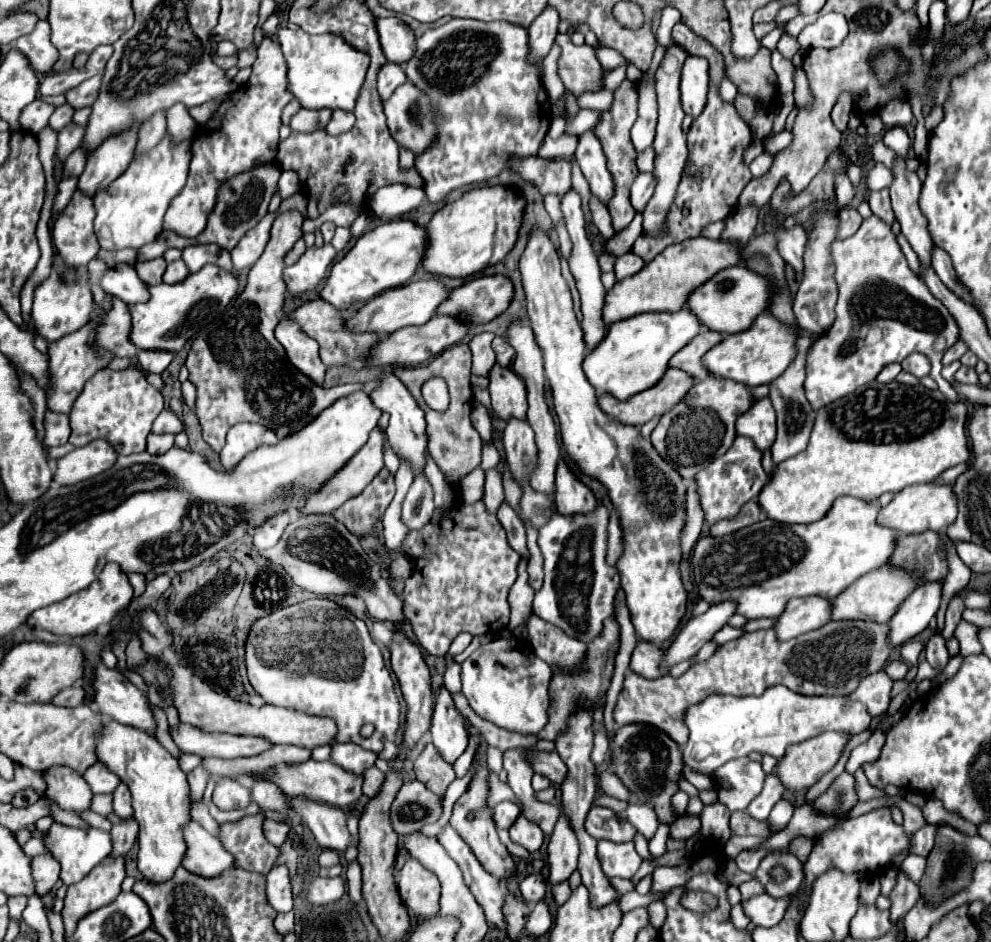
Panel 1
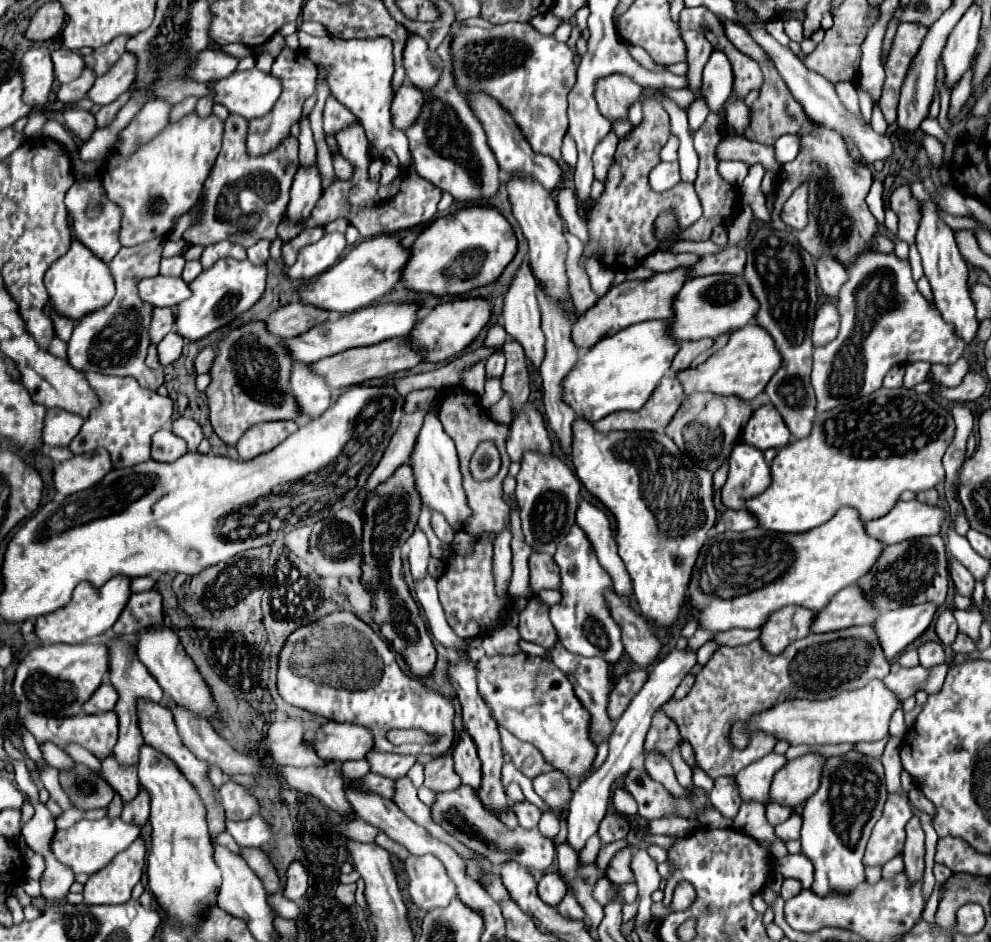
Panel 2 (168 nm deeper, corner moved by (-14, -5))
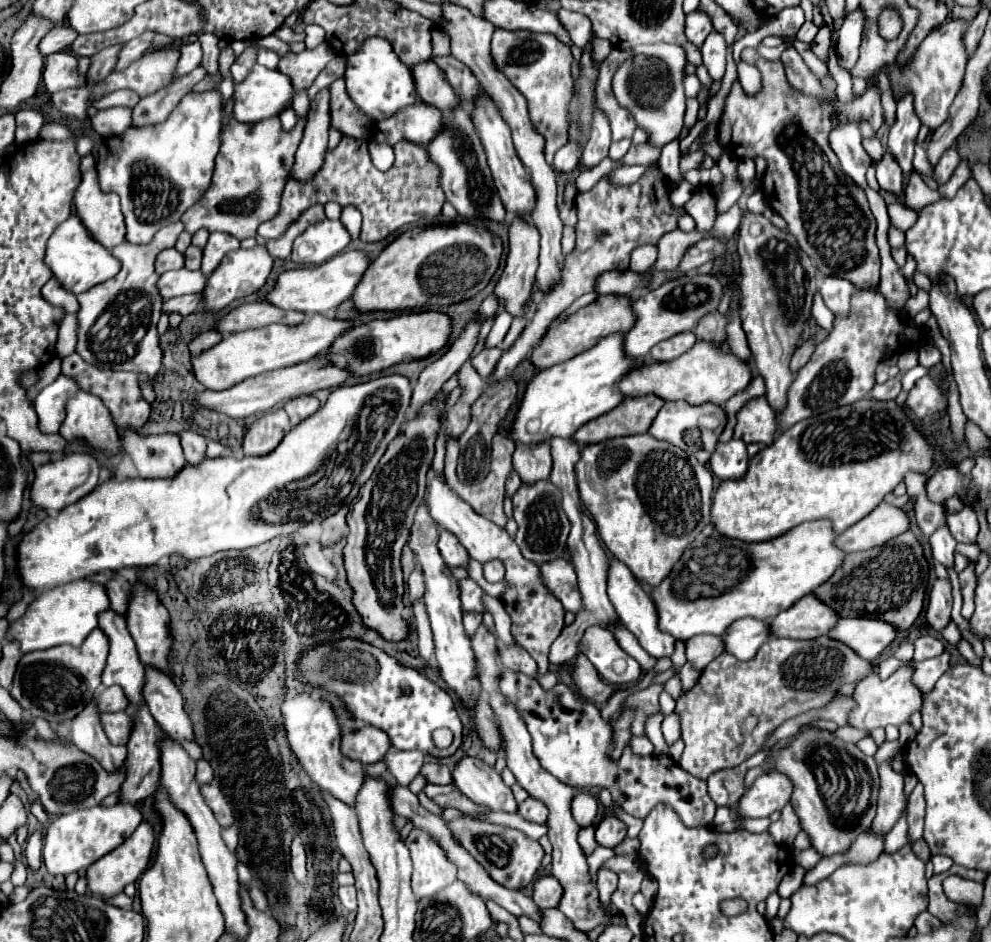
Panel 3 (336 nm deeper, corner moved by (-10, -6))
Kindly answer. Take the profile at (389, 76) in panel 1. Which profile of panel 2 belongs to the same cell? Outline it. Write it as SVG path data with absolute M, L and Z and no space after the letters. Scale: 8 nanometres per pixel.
M403 84L393 100L391 106L391 122L397 130L407 130L415 124L415 118L419 118L419 110L423 108L425 94L419 92L419 88L411 84Z

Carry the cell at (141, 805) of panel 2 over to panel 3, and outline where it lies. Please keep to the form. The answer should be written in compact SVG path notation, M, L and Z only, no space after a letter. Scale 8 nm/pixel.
M143 707L139 727L135 727L135 735L127 743L127 777L121 785L121 803L137 805L155 791L159 781L159 751L155 743L159 735L165 737L165 731L151 719L147 707Z

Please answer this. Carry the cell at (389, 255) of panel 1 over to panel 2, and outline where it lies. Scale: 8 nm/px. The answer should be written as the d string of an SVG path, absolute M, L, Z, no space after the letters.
M381 234L381 236L359 242L335 266L331 266L331 270L323 272L319 278L311 282L301 284L297 288L297 294L303 302L313 304L315 308L321 308L327 312L349 314L349 312L369 306L371 302L379 300L389 290L393 290L401 278L401 270L407 258L409 258L409 250L399 244L397 236Z

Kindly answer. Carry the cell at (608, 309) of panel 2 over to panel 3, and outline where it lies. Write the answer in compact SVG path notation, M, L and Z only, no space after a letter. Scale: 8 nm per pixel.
M599 295L593 303L589 303L587 307L579 309L577 313L569 315L563 323L551 327L541 345L533 351L533 365L537 365L539 369L547 369L553 367L557 363L563 363L583 351L587 351L589 347L593 347L599 339L617 333L617 331L629 331L629 327L635 325L635 311L631 307L631 297L623 297L623 295Z

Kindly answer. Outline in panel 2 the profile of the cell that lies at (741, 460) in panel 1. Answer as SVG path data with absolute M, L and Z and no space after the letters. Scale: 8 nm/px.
M739 442L731 452L729 476L721 488L721 498L727 508L743 508L747 498L761 494L771 482L769 466L763 458L763 452Z

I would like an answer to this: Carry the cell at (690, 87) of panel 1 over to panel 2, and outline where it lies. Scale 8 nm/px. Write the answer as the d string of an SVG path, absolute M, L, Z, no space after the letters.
M713 50L703 70L703 96L715 114L723 114L723 106L733 90L733 70L729 58L721 50Z

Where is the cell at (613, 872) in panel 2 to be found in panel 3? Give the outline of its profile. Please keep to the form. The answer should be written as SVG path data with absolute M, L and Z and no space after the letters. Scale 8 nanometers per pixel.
M601 869L597 875L597 889L599 889L599 899L603 903L609 903L611 893L617 887L617 873L609 871L609 869Z

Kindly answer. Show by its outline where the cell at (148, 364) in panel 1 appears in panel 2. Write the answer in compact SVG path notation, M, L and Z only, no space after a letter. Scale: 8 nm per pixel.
M169 332L161 342L159 342L159 360L163 366L175 362L181 356L181 348L183 348L183 338L177 336L177 332Z

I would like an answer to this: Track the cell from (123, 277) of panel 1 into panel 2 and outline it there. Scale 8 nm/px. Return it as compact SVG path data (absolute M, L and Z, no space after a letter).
M153 276L143 278L139 282L139 294L145 302L151 302L153 306L173 306L191 296L191 288L183 278L171 278L171 276Z

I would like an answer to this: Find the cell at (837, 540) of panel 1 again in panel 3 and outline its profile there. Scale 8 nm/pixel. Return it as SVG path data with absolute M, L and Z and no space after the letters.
M829 519L809 521L787 531L781 537L769 541L757 541L757 543L731 539L723 533L715 533L711 537L699 535L699 539L695 539L695 543L687 547L679 563L675 563L671 575L663 579L659 587L653 589L661 631L673 635L675 639L687 641L703 633L723 635L731 627L731 623L743 617L773 619L781 611L793 607L801 597L811 595L843 565L847 553L843 553L835 545L835 539L837 539L837 531L833 529L833 523Z

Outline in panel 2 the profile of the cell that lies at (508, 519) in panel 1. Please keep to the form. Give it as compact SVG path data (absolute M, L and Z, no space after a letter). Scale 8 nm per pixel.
M533 552L529 558L529 588L537 594L541 590L559 590L559 566L553 556Z

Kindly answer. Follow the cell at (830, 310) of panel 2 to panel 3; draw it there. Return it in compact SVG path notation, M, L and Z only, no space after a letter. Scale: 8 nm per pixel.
M805 339L805 343L795 351L795 355L793 355L793 359L791 359L791 369L793 369L793 373L797 373L797 371L809 361L809 357L813 355L813 351L815 351L815 341L813 341L813 339Z

